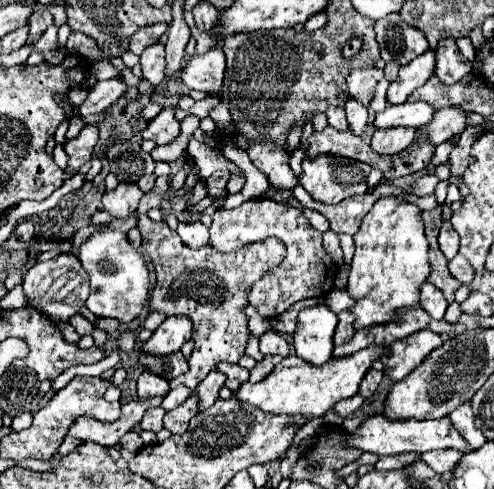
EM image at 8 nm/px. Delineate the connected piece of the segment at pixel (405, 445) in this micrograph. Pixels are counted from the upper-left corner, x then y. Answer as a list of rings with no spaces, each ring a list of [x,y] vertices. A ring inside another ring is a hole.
[[[378,414],[370,420],[364,420],[356,432],[348,436],[348,446],[356,446],[364,452],[374,452],[380,456],[390,454],[404,454],[404,452],[428,452],[428,450],[442,450],[442,448],[458,448],[460,452],[470,452],[470,444],[458,436],[458,430],[450,424],[448,418],[440,420],[388,420],[384,414]]]

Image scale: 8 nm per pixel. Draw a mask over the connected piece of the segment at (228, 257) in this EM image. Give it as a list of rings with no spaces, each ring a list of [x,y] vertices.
[[[146,214],[138,216],[138,230],[142,234],[142,250],[148,252],[150,262],[156,272],[156,286],[152,290],[152,298],[148,302],[150,312],[164,312],[172,314],[184,314],[194,324],[194,342],[196,348],[192,352],[192,358],[188,360],[190,370],[184,376],[178,376],[170,382],[170,388],[184,384],[190,390],[196,390],[198,382],[212,370],[214,364],[226,360],[226,362],[238,362],[244,356],[246,342],[248,342],[248,318],[244,314],[244,308],[248,306],[246,296],[250,294],[250,288],[254,282],[258,282],[270,268],[276,268],[286,258],[286,246],[278,238],[266,238],[260,242],[246,244],[234,252],[218,252],[212,244],[206,244],[202,248],[190,248],[186,246],[180,236],[168,228],[166,222],[154,222]]]

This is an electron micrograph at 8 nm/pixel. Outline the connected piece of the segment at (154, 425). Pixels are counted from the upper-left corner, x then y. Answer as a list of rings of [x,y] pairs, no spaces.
[[[158,406],[158,408],[148,408],[148,412],[142,416],[140,420],[140,428],[142,430],[152,430],[152,432],[158,432],[162,428],[162,418],[164,418],[164,408]]]

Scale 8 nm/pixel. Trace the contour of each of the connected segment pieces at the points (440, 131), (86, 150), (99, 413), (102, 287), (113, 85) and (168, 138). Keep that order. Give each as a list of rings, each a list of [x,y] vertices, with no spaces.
[[[442,108],[436,112],[438,116],[430,122],[430,126],[424,126],[416,132],[416,138],[428,138],[430,144],[442,144],[454,134],[462,134],[468,126],[468,118],[472,112],[466,112],[464,108]]]
[[[88,124],[74,140],[68,140],[64,144],[64,152],[68,154],[68,168],[72,172],[78,172],[80,166],[92,158],[92,148],[96,144],[98,144],[98,128]]]
[[[76,376],[68,386],[56,392],[56,448],[62,444],[74,418],[86,414],[112,422],[120,416],[120,402],[104,400],[104,392],[110,386],[112,382],[104,378]]]
[[[98,230],[80,246],[80,262],[90,278],[90,296],[86,308],[98,318],[108,316],[120,322],[130,322],[142,314],[148,300],[148,270],[140,250],[134,250],[120,230]]]
[[[124,76],[106,80],[106,82],[96,82],[90,88],[88,98],[84,100],[82,106],[78,106],[78,112],[82,116],[90,116],[90,114],[100,114],[102,110],[106,110],[108,106],[112,106],[122,94],[126,92],[126,80]]]
[[[164,108],[154,120],[148,122],[142,132],[144,140],[154,140],[156,144],[170,144],[180,136],[180,120],[176,120],[174,108]]]

